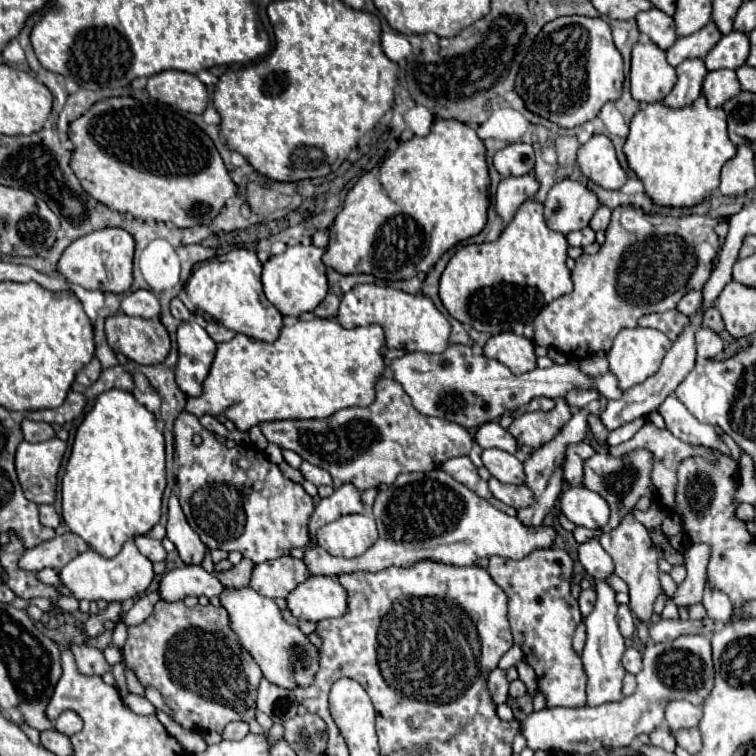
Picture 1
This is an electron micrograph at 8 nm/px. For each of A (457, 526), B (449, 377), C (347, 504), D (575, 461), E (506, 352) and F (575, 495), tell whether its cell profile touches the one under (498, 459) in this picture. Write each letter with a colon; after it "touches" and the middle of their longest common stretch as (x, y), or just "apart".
A: apart
B: apart
C: apart
D: apart
E: apart
F: apart

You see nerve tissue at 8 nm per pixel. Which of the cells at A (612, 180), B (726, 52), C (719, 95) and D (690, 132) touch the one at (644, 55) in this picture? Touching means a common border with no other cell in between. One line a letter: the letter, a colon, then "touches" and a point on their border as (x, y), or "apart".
A: apart
B: apart
C: apart
D: touches (652, 101)

